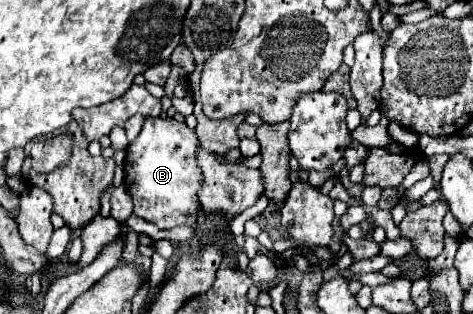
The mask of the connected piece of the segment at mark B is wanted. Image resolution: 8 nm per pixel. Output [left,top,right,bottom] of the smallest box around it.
[126,118,202,228]

